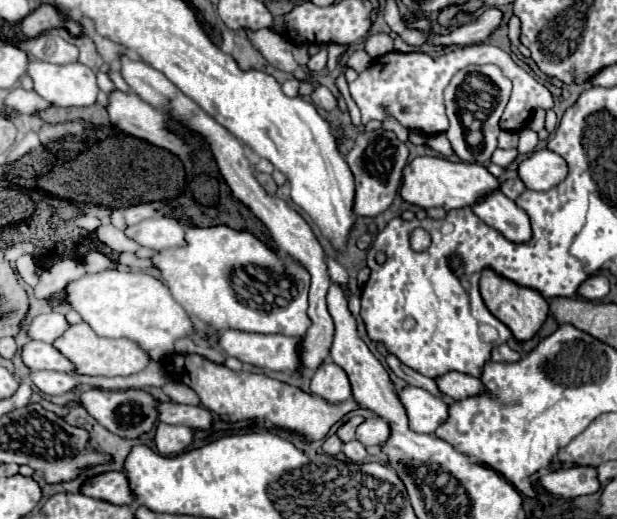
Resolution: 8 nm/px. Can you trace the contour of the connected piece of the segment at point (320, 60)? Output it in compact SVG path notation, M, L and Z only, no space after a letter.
M321 46L321 52L309 58L307 68L309 68L311 72L321 72L321 70L325 68L325 64L327 64L327 46Z

